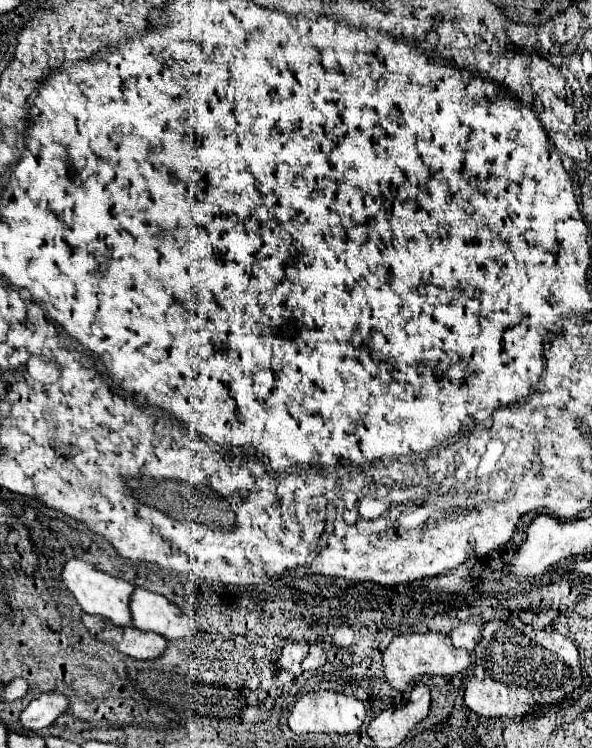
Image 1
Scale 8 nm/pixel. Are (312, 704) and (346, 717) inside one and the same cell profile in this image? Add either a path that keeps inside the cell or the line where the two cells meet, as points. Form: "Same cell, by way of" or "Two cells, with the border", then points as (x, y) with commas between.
Same cell, by way of (346, 719)

